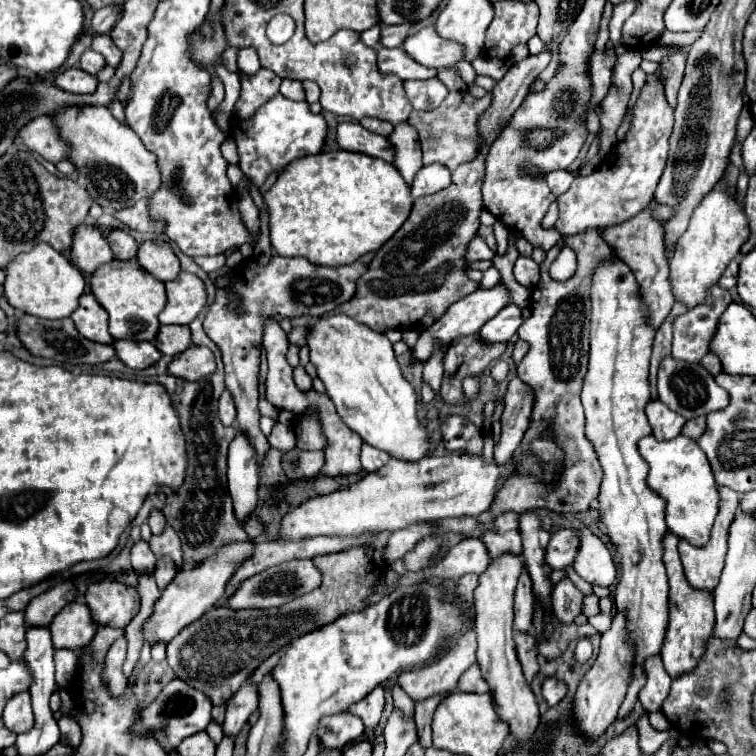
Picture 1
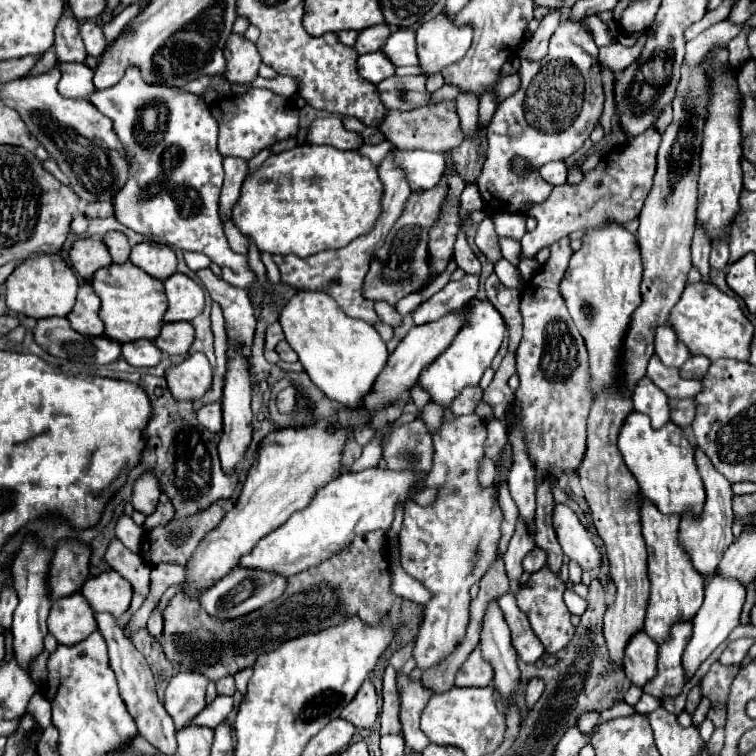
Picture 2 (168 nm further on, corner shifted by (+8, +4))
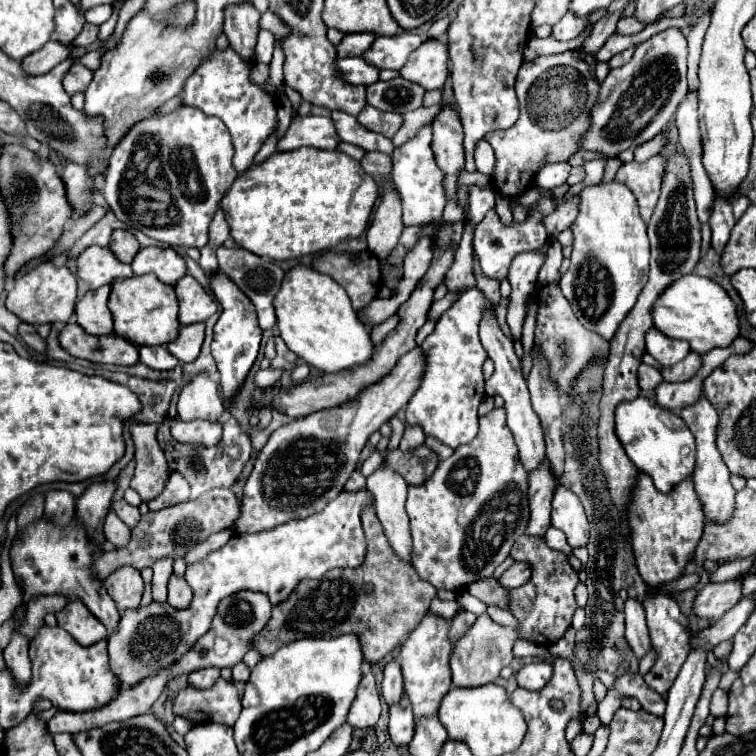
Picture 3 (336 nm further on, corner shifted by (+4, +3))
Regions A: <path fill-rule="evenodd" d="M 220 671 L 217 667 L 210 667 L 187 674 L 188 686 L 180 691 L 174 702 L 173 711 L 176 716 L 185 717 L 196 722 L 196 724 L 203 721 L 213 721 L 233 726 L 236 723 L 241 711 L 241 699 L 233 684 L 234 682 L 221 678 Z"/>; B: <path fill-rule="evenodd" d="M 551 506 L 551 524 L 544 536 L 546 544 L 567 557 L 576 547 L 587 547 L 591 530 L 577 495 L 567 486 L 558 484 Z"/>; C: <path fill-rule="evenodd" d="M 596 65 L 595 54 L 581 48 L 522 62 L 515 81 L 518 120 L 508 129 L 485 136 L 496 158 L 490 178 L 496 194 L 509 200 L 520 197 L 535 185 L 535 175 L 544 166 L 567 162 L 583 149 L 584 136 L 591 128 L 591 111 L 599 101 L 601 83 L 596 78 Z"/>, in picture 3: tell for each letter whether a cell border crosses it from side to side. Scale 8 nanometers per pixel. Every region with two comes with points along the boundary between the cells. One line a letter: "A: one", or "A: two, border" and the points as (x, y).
A: two, border (220, 678), (204, 689), (188, 686)
B: two, border (550, 524), (563, 532), (567, 544), (572, 549)
C: one

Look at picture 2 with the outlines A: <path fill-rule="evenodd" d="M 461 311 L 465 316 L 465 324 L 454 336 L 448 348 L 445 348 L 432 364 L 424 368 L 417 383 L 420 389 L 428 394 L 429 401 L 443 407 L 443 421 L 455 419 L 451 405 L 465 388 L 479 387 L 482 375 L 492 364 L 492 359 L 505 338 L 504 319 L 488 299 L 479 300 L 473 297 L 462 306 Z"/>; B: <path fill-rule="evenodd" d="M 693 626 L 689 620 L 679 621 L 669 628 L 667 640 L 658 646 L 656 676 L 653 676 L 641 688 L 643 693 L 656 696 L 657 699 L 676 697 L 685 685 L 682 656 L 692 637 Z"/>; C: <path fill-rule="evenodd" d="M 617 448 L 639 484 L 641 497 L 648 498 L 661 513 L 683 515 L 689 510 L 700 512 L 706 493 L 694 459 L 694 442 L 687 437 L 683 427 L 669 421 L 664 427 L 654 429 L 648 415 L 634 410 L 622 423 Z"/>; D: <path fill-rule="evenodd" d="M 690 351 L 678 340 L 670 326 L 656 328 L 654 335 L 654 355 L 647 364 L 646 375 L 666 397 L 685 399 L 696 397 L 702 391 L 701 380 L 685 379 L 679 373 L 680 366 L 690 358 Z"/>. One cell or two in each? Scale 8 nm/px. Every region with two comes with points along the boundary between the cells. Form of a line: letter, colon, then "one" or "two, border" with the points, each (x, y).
A: one
B: one
C: one
D: two, border (654, 355), (665, 365), (678, 369)

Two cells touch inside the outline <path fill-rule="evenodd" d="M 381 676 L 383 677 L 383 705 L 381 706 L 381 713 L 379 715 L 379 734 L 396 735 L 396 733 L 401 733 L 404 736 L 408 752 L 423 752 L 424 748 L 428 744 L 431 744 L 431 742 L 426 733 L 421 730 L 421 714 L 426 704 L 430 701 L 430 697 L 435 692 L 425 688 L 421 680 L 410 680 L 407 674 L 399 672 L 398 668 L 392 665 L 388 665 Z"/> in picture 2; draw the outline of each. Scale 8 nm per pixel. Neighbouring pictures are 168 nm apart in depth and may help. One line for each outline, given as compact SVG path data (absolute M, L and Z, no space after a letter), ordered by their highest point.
M388 665L381 675L383 677L383 705L379 715L378 732L380 735L401 733L401 722L399 720L401 700L396 684L398 672L398 668Z
M401 672L397 673L396 684L401 700L401 734L404 736L407 751L421 753L431 744L426 733L421 730L421 714L435 692L425 688L421 680L410 680L407 674Z

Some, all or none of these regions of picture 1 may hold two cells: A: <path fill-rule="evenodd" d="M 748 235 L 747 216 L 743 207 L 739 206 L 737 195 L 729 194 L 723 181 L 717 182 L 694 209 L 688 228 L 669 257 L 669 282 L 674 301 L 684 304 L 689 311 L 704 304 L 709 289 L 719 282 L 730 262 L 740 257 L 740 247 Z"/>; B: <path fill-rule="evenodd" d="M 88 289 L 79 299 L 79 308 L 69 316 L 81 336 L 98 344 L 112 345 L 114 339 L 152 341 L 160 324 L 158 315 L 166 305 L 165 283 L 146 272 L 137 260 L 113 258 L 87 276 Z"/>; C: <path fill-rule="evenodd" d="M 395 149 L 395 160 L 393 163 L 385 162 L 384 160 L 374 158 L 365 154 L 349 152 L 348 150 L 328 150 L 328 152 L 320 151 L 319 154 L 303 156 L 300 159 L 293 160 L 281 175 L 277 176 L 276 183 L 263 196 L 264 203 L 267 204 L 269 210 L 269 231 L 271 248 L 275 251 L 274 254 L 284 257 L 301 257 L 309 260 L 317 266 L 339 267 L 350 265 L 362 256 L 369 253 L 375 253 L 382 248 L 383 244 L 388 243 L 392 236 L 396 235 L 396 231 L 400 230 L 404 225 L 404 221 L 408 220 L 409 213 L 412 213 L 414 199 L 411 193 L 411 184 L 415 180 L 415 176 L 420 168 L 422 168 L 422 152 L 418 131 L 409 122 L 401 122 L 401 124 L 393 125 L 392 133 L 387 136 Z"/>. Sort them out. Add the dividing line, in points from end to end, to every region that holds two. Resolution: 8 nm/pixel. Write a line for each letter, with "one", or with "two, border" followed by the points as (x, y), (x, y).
A: one
B: two, border (87, 289), (105, 310), (108, 317), (108, 331), (114, 338)
C: two, border (393, 163), (399, 174), (410, 185)

